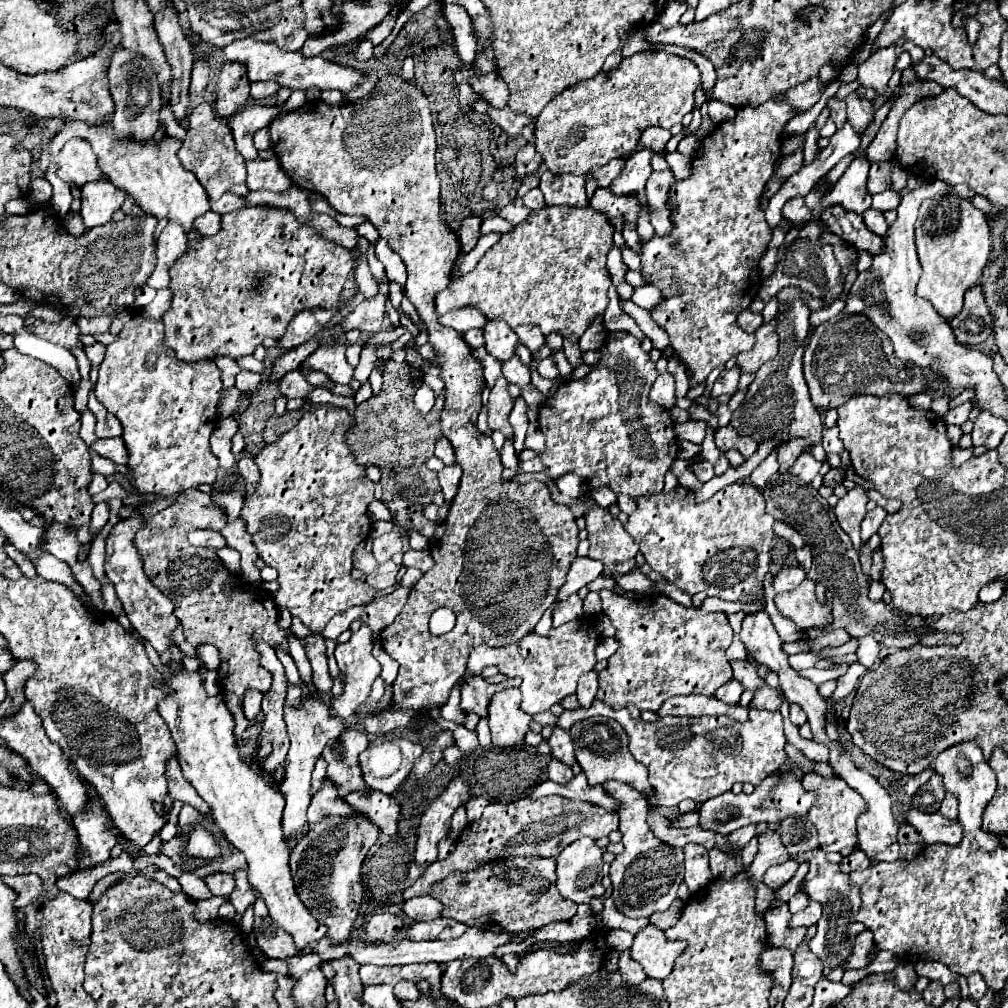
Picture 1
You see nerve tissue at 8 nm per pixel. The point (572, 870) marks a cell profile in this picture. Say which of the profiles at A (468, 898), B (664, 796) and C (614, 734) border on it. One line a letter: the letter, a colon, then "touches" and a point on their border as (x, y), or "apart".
A: touches (557, 886)
B: apart
C: apart

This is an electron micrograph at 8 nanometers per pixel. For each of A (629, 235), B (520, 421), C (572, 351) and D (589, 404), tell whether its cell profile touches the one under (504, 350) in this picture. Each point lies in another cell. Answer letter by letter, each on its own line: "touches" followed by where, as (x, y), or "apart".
A: apart
B: apart
C: apart
D: apart

